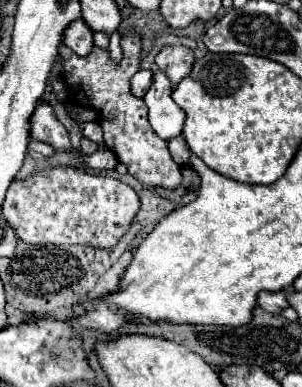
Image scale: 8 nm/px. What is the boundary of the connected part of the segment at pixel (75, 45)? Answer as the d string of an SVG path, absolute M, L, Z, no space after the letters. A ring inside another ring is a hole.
M79 20L79 22L73 22L67 28L67 34L63 36L63 42L77 56L87 56L93 50L93 32L91 32L89 26L85 26L83 20Z

